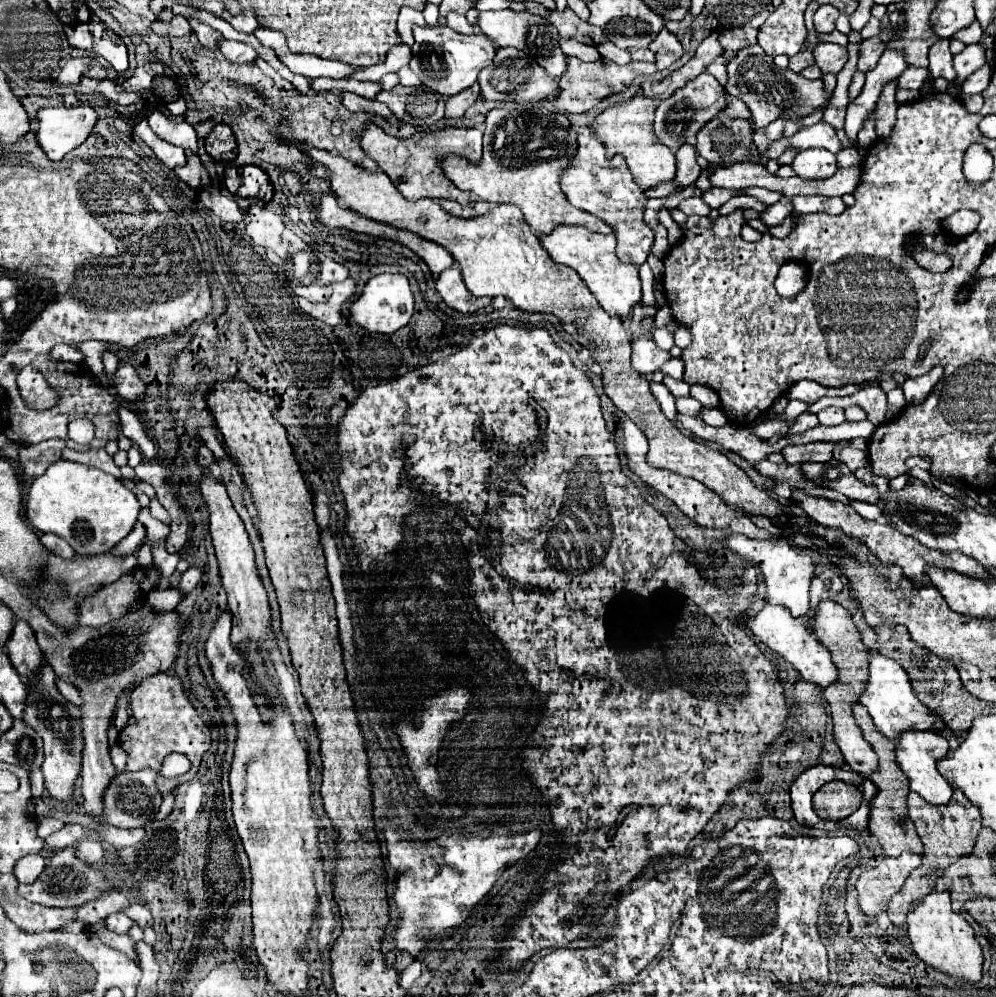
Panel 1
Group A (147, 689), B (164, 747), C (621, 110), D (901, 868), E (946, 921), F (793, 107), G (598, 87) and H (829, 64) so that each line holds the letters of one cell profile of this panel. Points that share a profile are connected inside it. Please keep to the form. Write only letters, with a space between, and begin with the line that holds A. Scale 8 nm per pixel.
A B
C
D
E
F
G
H

